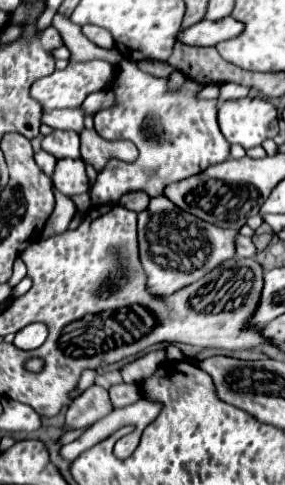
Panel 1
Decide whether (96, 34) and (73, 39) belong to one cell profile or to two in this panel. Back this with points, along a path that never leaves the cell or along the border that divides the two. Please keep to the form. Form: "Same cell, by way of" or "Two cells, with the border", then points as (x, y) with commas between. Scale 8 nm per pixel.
Two cells, with the border (86, 37), (88, 39), (91, 39), (96, 45), (98, 45), (98, 47), (103, 47), (111, 51)

